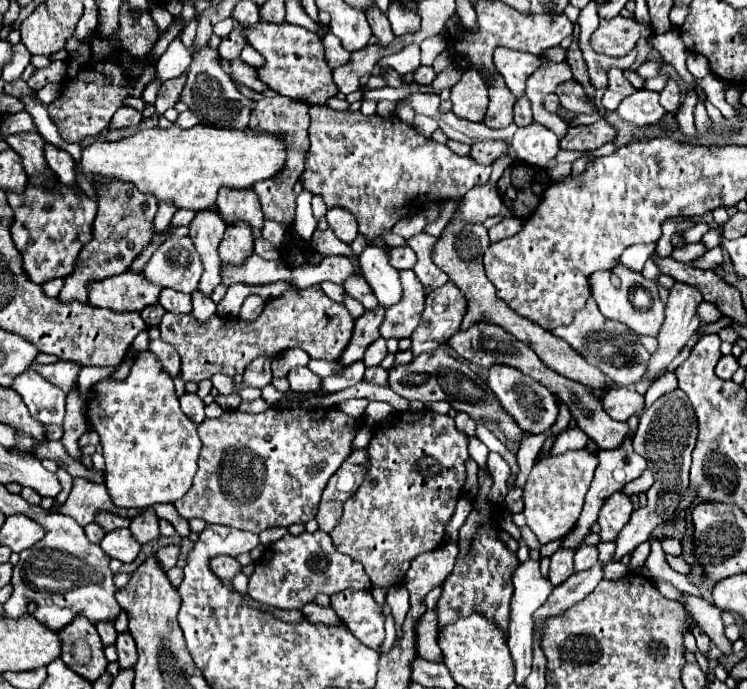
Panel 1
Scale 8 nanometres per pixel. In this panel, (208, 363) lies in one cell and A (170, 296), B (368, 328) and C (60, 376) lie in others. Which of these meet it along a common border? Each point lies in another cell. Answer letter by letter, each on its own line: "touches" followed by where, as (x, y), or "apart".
A: touches (178, 314)
B: touches (349, 340)
C: apart

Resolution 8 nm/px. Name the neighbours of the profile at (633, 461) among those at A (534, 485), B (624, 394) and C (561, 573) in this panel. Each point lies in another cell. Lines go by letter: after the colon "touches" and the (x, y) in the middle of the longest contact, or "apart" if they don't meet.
A: touches (585, 493)
B: touches (632, 415)
C: touches (567, 549)

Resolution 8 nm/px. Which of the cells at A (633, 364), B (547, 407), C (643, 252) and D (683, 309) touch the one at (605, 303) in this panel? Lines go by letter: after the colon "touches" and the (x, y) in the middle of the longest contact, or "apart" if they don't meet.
A: touches (614, 319)
B: apart
C: touches (629, 268)
D: touches (664, 320)

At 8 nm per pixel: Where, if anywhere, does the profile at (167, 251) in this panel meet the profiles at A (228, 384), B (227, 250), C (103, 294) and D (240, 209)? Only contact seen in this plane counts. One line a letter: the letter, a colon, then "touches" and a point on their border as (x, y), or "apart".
A: apart
B: apart
C: touches (151, 281)
D: apart

